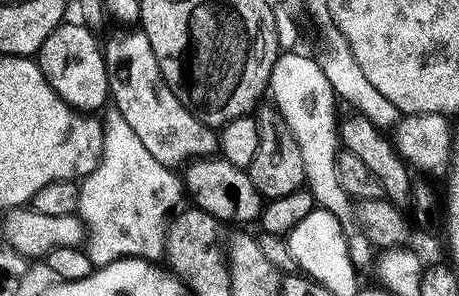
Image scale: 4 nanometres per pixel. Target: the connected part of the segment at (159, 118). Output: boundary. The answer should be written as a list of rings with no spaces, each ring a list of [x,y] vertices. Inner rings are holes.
[[[117,31],[103,45],[105,66],[109,76],[109,95],[112,104],[127,119],[131,131],[139,135],[143,147],[168,169],[177,171],[190,163],[209,159],[218,152],[219,139],[214,130],[191,115],[183,103],[167,87],[159,71],[159,59],[151,51],[151,39],[140,31]]]

